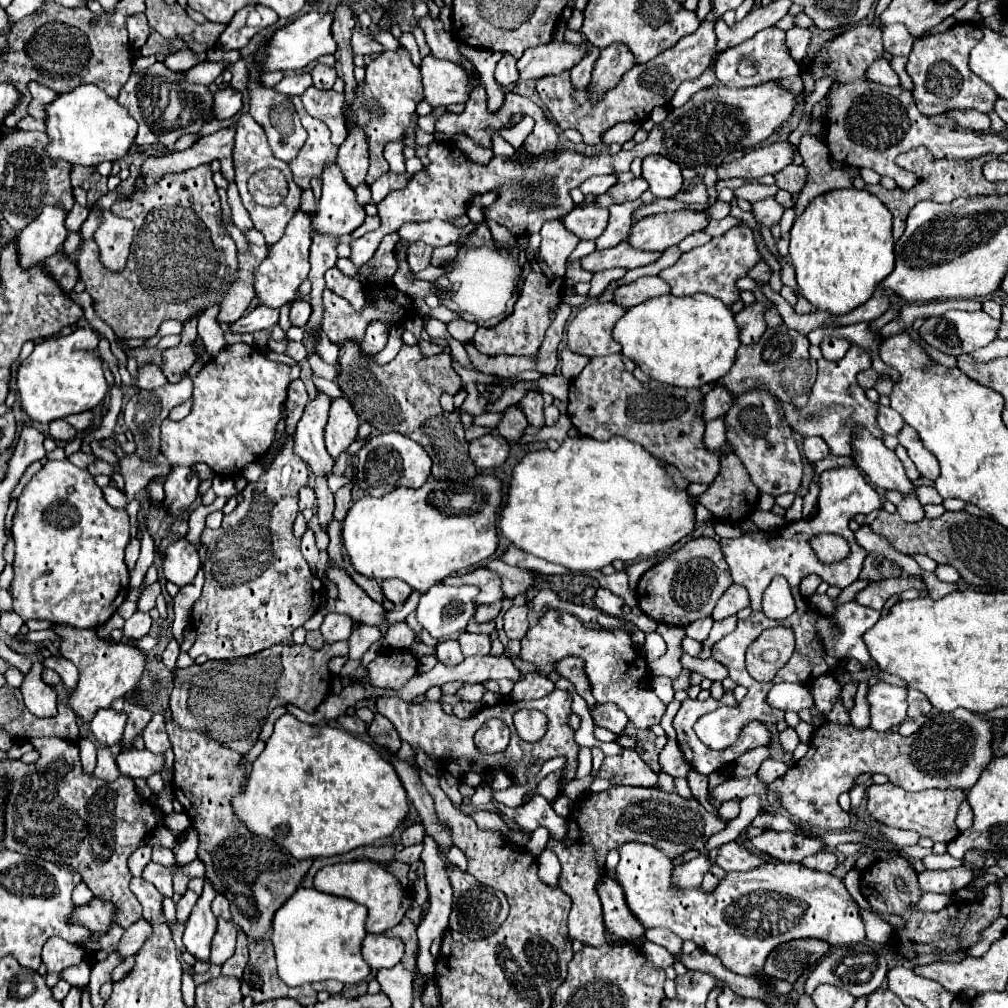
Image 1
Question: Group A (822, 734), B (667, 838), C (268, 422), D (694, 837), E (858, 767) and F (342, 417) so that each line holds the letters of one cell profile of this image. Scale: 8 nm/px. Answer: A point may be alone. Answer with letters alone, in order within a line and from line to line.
A E
B D
C
F

